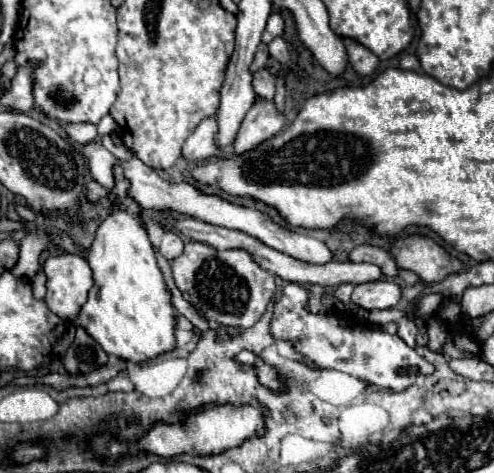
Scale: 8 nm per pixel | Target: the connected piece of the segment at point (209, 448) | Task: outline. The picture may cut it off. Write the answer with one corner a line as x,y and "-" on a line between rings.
220,405
220,407
204,407
204,411
190,415
182,425
156,425
138,441
138,445
146,453
156,453
160,457
172,457
180,453
206,455
206,453
222,453
226,449
232,449
258,431
262,431
262,411
258,407

